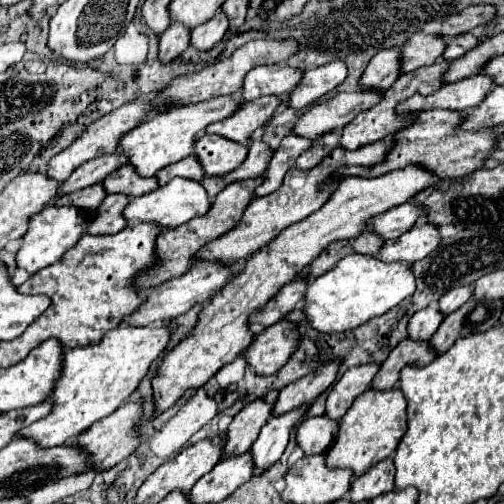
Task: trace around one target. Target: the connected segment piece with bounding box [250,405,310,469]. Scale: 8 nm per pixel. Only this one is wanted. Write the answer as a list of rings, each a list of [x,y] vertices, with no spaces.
[[[302,405],[298,409],[292,409],[290,413],[282,413],[278,417],[268,419],[268,423],[260,431],[260,437],[250,449],[254,455],[256,469],[266,469],[282,457],[290,439],[290,431],[302,423],[306,409],[310,409],[310,405]]]

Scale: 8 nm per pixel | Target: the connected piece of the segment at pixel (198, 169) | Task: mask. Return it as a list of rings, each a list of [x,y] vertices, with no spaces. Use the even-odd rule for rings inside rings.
[[[186,157],[182,161],[178,161],[178,165],[168,165],[166,169],[156,173],[156,179],[162,185],[166,185],[166,181],[174,179],[174,177],[186,177],[186,179],[194,179],[194,181],[202,181],[204,173],[202,173],[202,165],[198,165],[196,157]]]

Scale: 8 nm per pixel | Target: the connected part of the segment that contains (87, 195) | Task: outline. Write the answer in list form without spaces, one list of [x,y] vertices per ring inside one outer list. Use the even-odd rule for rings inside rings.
[[[96,183],[96,185],[92,185],[92,187],[86,187],[86,189],[80,189],[80,191],[74,191],[74,193],[70,193],[70,195],[60,197],[60,199],[56,201],[56,205],[62,207],[62,205],[68,205],[68,203],[70,203],[70,205],[74,205],[76,209],[82,209],[82,211],[90,213],[92,209],[98,209],[98,205],[102,203],[104,197],[106,197],[106,193],[104,193],[102,183]]]

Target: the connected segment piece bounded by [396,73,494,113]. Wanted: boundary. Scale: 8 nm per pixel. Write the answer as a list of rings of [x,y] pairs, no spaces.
[[[478,73],[474,77],[466,77],[456,83],[446,83],[442,85],[442,89],[438,89],[428,97],[414,95],[402,101],[396,107],[396,113],[414,113],[414,111],[426,111],[426,109],[450,109],[450,111],[464,113],[476,107],[478,101],[482,101],[492,87],[494,83],[490,81],[490,77]]]

